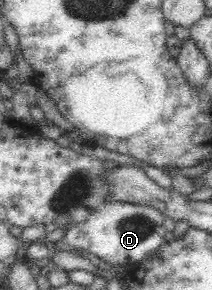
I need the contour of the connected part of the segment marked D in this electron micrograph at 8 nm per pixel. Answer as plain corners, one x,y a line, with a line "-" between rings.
107,197
105,202
89,208
85,218
71,224
67,234
52,245
53,249
85,249
101,262
109,265
134,265
141,262
150,250
157,248
165,240
166,232
163,225
166,218
163,211
154,204
140,204
139,202
124,202

